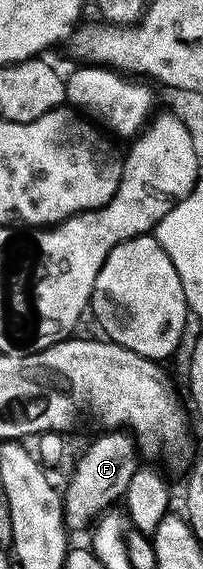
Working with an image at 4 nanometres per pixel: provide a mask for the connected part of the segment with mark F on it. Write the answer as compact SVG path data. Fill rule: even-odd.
M107 429L92 441L75 465L63 496L63 521L72 532L86 532L104 511L114 508L124 498L137 468L137 443L126 430ZM117 502L117 503L115 503ZM87 527L87 528L86 528Z

